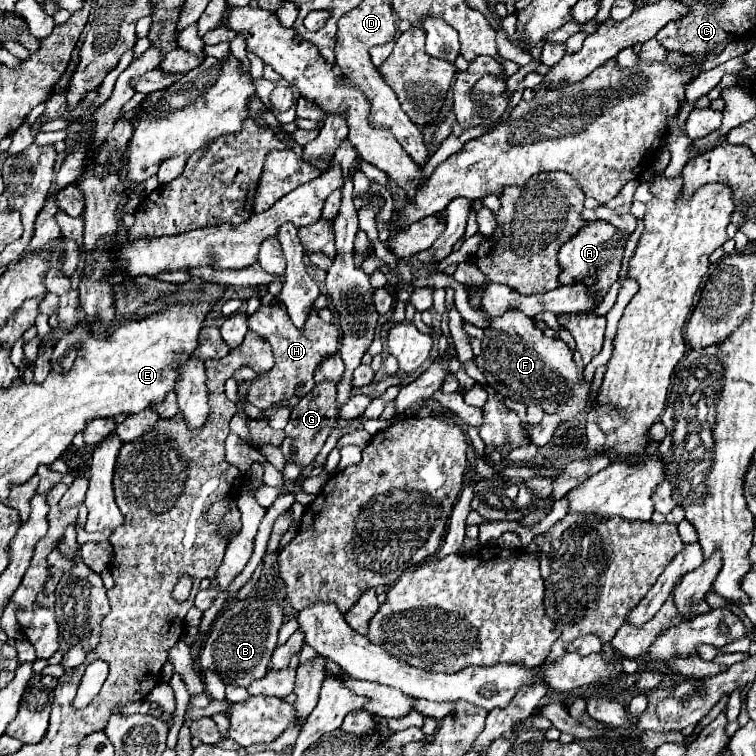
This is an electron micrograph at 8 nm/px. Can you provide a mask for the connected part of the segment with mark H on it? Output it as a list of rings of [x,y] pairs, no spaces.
[[[273,304],[273,306],[259,306],[259,310],[255,314],[247,316],[247,324],[249,330],[259,332],[259,336],[263,340],[267,340],[271,344],[271,350],[275,354],[275,366],[271,368],[271,372],[267,376],[257,376],[257,374],[249,367],[243,366],[239,368],[233,375],[237,384],[251,380],[251,392],[247,394],[249,404],[265,410],[275,402],[281,400],[291,400],[293,396],[305,396],[313,386],[313,374],[315,370],[321,366],[321,362],[333,354],[339,352],[339,342],[341,342],[341,332],[335,324],[327,324],[319,318],[317,308],[313,306],[303,330],[295,328],[285,304]]]

